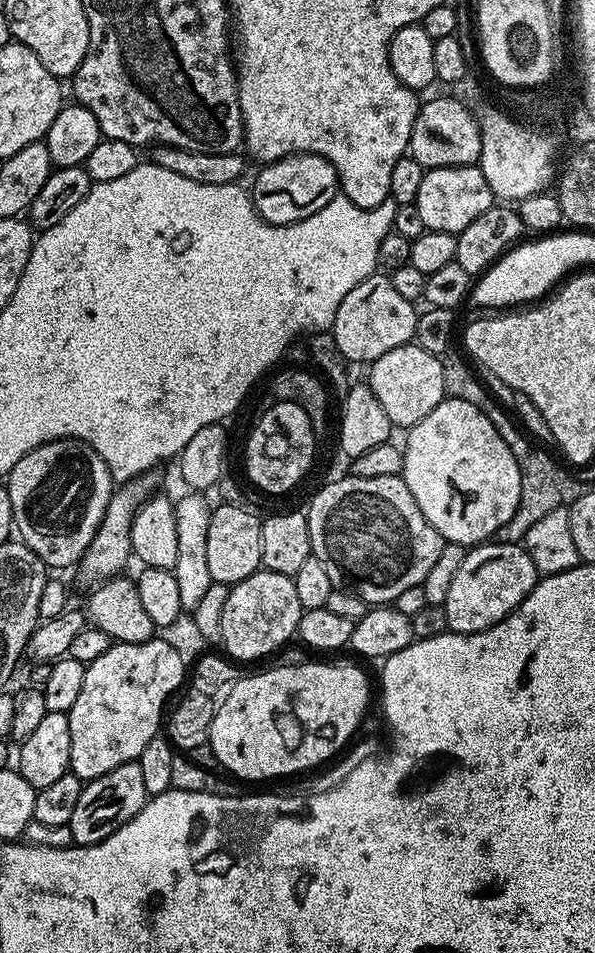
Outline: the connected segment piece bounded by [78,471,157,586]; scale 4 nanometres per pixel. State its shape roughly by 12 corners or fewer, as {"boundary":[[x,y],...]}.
{"boundary":[[155,471],[113,491],[78,573],[96,586],[133,559],[137,510],[157,491]]}

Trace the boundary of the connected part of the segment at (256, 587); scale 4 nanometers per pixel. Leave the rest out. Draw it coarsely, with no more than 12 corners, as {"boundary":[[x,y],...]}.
{"boundary":[[267,570],[229,587],[220,644],[260,660],[296,636],[293,577]]}

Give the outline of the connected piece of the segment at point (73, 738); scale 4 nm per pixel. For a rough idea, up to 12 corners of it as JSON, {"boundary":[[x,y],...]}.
{"boundary":[[113,643],[67,713],[81,782],[139,761],[186,680],[179,650]]}

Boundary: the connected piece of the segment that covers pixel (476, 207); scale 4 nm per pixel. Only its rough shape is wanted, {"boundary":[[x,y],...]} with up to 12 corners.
{"boundary":[[476,164],[425,171],[427,231],[459,234],[494,207]]}

